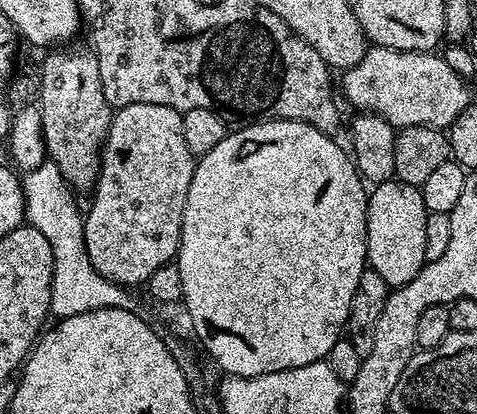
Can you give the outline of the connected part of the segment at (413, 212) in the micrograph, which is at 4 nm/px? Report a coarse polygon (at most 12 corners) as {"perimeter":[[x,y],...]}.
{"perimeter":[[416,185],[367,197],[367,262],[391,288],[427,263]]}

